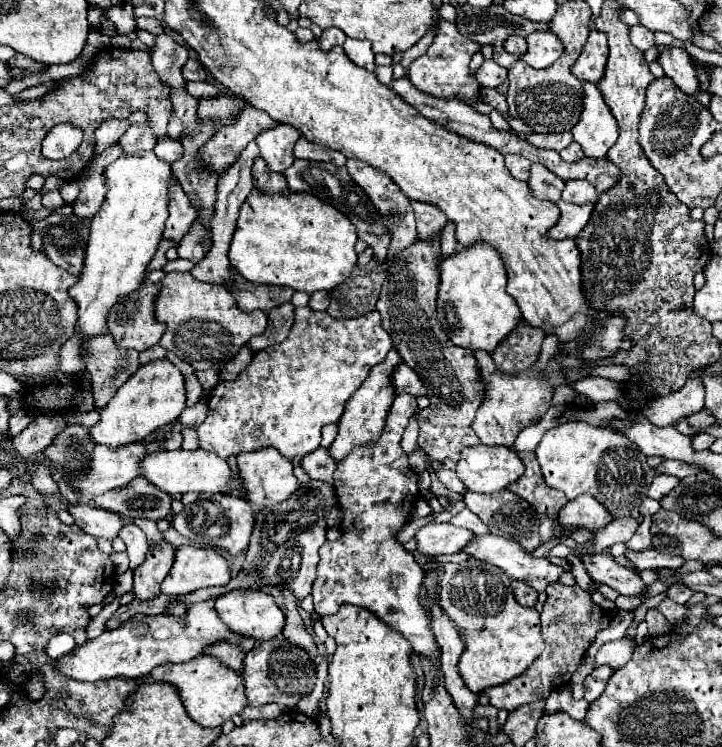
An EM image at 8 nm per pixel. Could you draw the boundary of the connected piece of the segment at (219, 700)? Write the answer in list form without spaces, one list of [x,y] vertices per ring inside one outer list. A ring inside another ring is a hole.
[[[202,654],[186,664],[164,664],[152,670],[150,678],[154,682],[166,682],[172,684],[178,690],[178,696],[188,712],[188,716],[198,722],[204,728],[222,726],[226,720],[230,720],[234,714],[240,714],[246,706],[244,696],[244,684],[242,676],[226,666],[222,666],[214,656]]]

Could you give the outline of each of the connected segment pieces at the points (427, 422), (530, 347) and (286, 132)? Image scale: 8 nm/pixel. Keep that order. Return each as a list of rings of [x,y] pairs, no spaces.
[[[418,238],[412,246],[400,250],[394,260],[386,260],[386,282],[382,284],[376,310],[382,316],[384,330],[392,334],[394,348],[404,364],[422,376],[422,382],[428,386],[430,406],[416,414],[420,426],[418,446],[432,450],[434,460],[456,460],[458,450],[480,444],[472,422],[484,398],[484,382],[472,352],[454,346],[436,320],[436,292],[440,286],[438,258],[440,238],[428,238],[426,242]]]
[[[520,320],[518,326],[492,352],[496,366],[502,372],[526,370],[538,360],[538,352],[544,336],[546,336],[544,330],[530,326],[526,320]]]
[[[280,124],[276,128],[264,130],[256,144],[260,148],[260,158],[274,172],[284,172],[294,162],[294,144],[300,138],[300,132],[294,126]]]

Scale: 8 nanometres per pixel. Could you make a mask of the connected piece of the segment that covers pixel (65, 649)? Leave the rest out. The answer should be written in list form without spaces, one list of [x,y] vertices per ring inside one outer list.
[[[62,633],[50,639],[46,646],[46,653],[51,658],[57,659],[68,654],[68,652],[72,652],[72,648],[74,648],[72,636]]]

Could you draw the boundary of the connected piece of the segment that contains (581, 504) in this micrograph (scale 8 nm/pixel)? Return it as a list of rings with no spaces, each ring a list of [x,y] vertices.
[[[584,494],[584,496],[578,496],[576,500],[570,500],[560,510],[558,520],[562,526],[588,528],[590,532],[598,532],[612,520],[612,516],[596,498],[592,498],[590,494]]]

